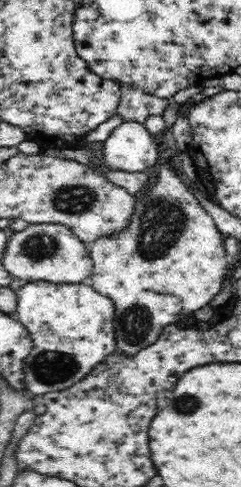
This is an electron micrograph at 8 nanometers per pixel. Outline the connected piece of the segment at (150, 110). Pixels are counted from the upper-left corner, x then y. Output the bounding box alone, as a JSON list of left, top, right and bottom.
[117,86,169,124]

